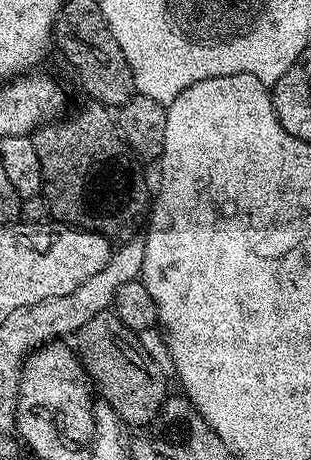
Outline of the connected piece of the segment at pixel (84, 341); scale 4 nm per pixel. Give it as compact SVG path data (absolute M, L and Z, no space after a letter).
M109 309L90 317L82 329L78 329L74 336L74 350L80 357L80 364L85 369L87 378L91 386L98 392L99 398L105 403L109 403L114 409L114 413L119 415L125 424L133 423L134 426L140 427L151 424L160 412L160 407L165 399L169 398L168 391L169 380L160 371L158 365L146 355L139 344L137 336L116 316L116 312Z

